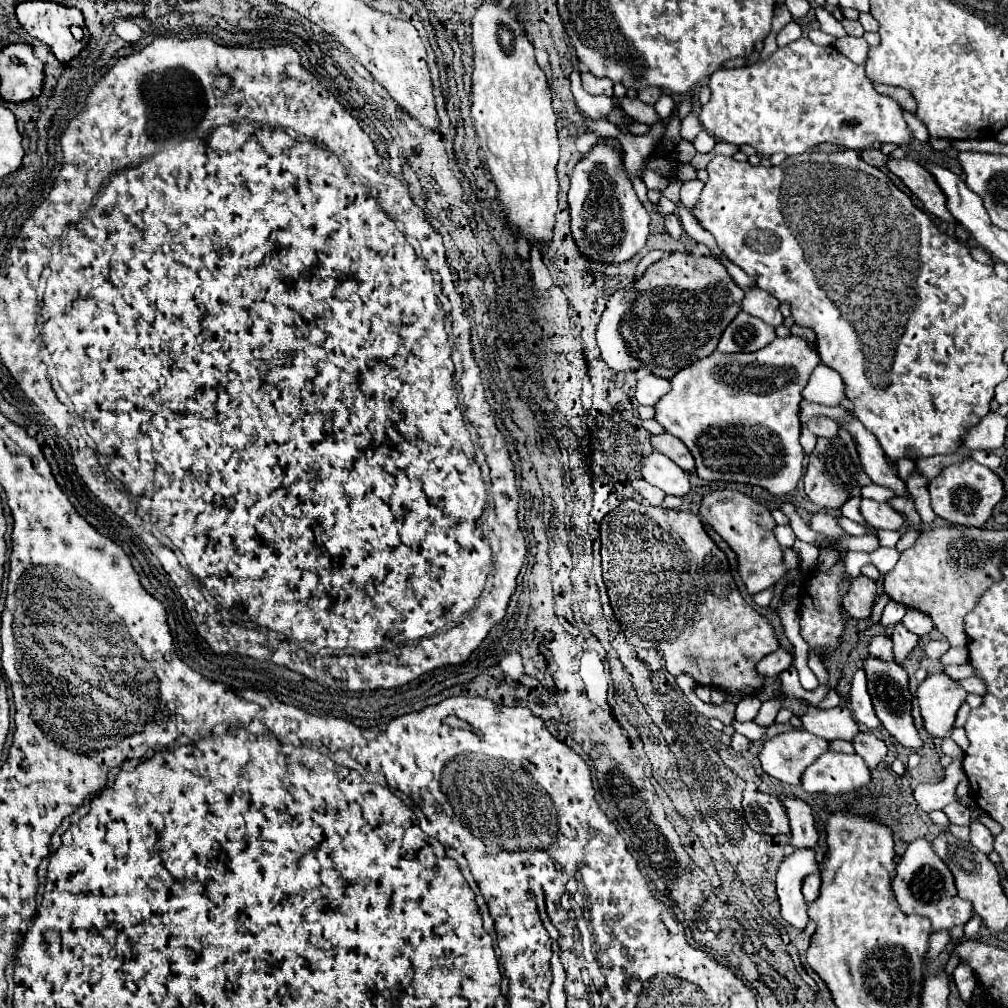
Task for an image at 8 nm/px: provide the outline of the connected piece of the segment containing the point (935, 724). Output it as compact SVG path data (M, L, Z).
M941 672L927 676L919 684L915 696L927 734L931 738L949 736L955 724L955 714L959 706L965 702L967 692L959 690L959 686L955 686L955 680Z

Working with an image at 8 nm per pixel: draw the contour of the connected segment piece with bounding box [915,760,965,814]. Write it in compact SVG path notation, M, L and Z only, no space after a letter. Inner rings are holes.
M953 760L951 766L947 768L947 776L941 782L935 784L917 784L915 788L915 800L923 812L933 812L933 810L943 810L947 804L955 802L955 786L959 780L965 778L965 772L961 768L961 760Z

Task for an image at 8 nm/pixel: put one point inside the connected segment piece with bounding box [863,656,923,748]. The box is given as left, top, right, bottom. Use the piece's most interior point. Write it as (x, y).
(887, 683)

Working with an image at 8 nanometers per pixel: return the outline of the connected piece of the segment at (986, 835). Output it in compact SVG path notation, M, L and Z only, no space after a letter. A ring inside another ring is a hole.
M973 822L969 828L971 828L971 834L969 834L971 844L975 848L979 848L983 854L993 852L993 836L991 836L991 832L981 822Z

